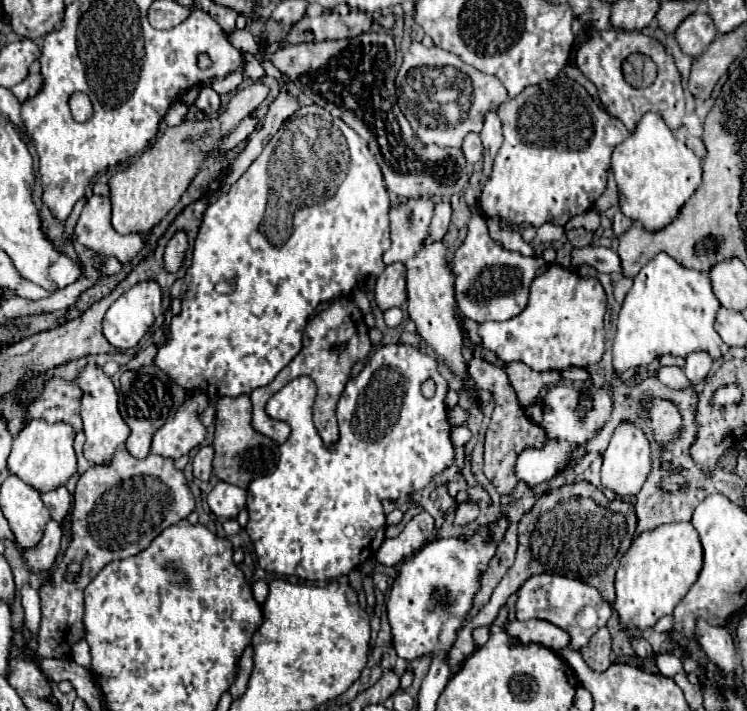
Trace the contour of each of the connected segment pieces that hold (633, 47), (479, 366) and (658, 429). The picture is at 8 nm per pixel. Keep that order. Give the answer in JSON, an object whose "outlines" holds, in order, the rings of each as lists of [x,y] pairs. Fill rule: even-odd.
{"outlines":[[[[622,29],[600,31],[600,33],[594,33],[592,37],[588,37],[584,43],[580,43],[580,47],[576,51],[576,67],[596,85],[602,105],[608,109],[610,115],[620,119],[628,131],[634,131],[638,119],[646,111],[660,113],[660,117],[664,119],[664,123],[670,129],[678,129],[682,125],[682,119],[686,113],[684,111],[686,101],[684,101],[684,91],[682,91],[682,77],[676,69],[674,57],[666,53],[666,47],[660,41],[646,37],[640,31],[622,31]],[[632,53],[648,55],[658,67],[656,81],[646,89],[636,89],[636,87],[628,85],[622,75],[622,63]]],[[[472,357],[472,361],[468,363],[468,373],[480,389],[490,391],[496,399],[496,409],[492,413],[492,421],[490,421],[490,427],[486,433],[486,445],[484,445],[484,475],[494,483],[494,487],[500,493],[510,493],[510,489],[518,481],[516,473],[514,473],[514,461],[516,461],[518,453],[530,445],[542,445],[544,433],[538,425],[528,421],[528,417],[524,415],[524,409],[518,403],[514,389],[506,381],[506,373],[502,367],[496,367],[484,359]]],[[[654,399],[652,403],[646,405],[650,409],[650,419],[652,419],[652,429],[654,435],[660,443],[668,443],[670,437],[680,431],[680,415],[676,411],[676,407],[670,401],[662,401],[662,399]]]]}

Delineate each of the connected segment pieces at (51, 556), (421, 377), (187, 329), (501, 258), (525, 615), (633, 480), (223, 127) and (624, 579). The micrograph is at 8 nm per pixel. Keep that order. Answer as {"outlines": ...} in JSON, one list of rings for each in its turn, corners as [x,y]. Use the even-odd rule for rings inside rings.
{"outlines":[[[[54,519],[48,521],[42,541],[34,549],[24,549],[26,565],[32,571],[48,571],[54,565],[56,555],[60,551],[60,537],[62,537],[60,523]]],[[[400,343],[376,349],[366,367],[346,383],[336,405],[340,439],[334,449],[328,449],[310,419],[304,419],[302,403],[280,403],[274,409],[274,419],[286,421],[292,433],[288,441],[280,445],[280,461],[274,473],[258,478],[248,486],[246,509],[250,519],[246,533],[254,543],[260,567],[278,575],[326,581],[350,573],[356,565],[372,557],[386,539],[384,529],[387,525],[380,508],[382,501],[394,501],[422,491],[434,475],[440,475],[454,463],[446,393],[448,383],[438,373],[438,361],[412,345]],[[426,379],[436,381],[436,395],[432,399],[426,399],[420,393],[420,385]]],[[[316,105],[300,107],[298,113],[294,113],[290,119],[286,119],[282,123],[282,129],[270,139],[270,143],[264,147],[260,157],[230,187],[230,191],[224,197],[220,197],[216,203],[206,207],[198,237],[194,241],[192,265],[186,269],[186,275],[182,279],[182,297],[180,297],[182,311],[180,311],[180,315],[172,317],[170,339],[158,349],[158,355],[154,357],[154,365],[160,367],[188,395],[204,393],[212,401],[216,401],[220,397],[250,395],[254,389],[266,387],[302,351],[302,331],[306,327],[308,315],[314,313],[314,309],[320,303],[326,303],[340,295],[348,295],[360,283],[360,273],[362,273],[362,279],[366,275],[376,273],[376,277],[378,277],[382,273],[382,269],[386,267],[382,263],[382,253],[390,247],[388,209],[390,209],[390,201],[388,201],[388,193],[386,193],[386,187],[382,181],[382,171],[380,171],[376,159],[372,157],[372,153],[368,151],[366,141],[362,141],[356,135],[356,131],[350,129],[342,119],[334,119],[322,107],[316,107]],[[272,193],[276,197],[280,197],[278,205],[268,205]]],[[[472,215],[468,235],[454,253],[454,287],[460,313],[478,325],[484,321],[508,321],[520,315],[528,305],[532,281],[542,275],[546,267],[548,263],[542,255],[526,257],[492,243],[486,233],[486,225],[482,225],[482,215]]],[[[542,573],[542,575],[534,575],[530,577],[520,589],[518,589],[518,601],[516,601],[516,619],[518,621],[526,621],[526,619],[542,619],[542,621],[548,621],[564,631],[570,633],[572,641],[570,641],[570,647],[572,649],[580,649],[582,645],[586,645],[590,641],[590,637],[606,625],[606,621],[610,619],[612,615],[612,609],[610,605],[602,599],[602,595],[598,593],[598,589],[578,581],[578,579],[568,579],[568,577],[562,577],[562,575],[548,575],[548,573]],[[584,607],[592,607],[598,615],[598,621],[594,627],[582,627],[578,623],[578,613],[584,609]]],[[[624,421],[616,427],[612,441],[604,453],[604,465],[602,465],[602,485],[612,489],[614,493],[626,497],[626,495],[638,495],[648,473],[652,469],[652,459],[650,459],[650,443],[642,429],[638,429],[636,423]]],[[[256,81],[250,87],[234,93],[222,115],[204,121],[184,119],[178,127],[168,127],[154,141],[154,145],[148,147],[130,167],[116,173],[108,181],[112,203],[112,227],[116,229],[116,233],[148,233],[152,227],[156,227],[188,189],[190,181],[194,179],[202,161],[214,149],[218,139],[228,133],[238,121],[250,115],[268,97],[268,91],[268,85]]],[[[670,523],[656,527],[652,531],[644,531],[634,539],[634,545],[626,551],[626,555],[620,561],[620,567],[616,571],[616,601],[614,609],[620,615],[620,627],[626,631],[638,629],[650,629],[656,625],[656,621],[664,615],[670,615],[678,601],[688,593],[688,589],[698,579],[698,573],[702,569],[702,545],[698,539],[696,529],[688,523]]]]}

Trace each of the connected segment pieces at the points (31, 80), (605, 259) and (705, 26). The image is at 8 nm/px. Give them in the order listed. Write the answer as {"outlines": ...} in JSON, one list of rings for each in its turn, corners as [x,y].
{"outlines":[[[[28,75],[22,83],[14,85],[12,93],[20,99],[20,101],[26,101],[28,97],[34,97],[42,87],[42,77],[40,75]]],[[[576,247],[572,251],[572,261],[570,261],[570,269],[578,271],[582,265],[590,265],[594,267],[598,273],[620,273],[620,257],[616,251],[608,249],[608,247]]],[[[692,13],[680,23],[674,35],[682,45],[684,53],[690,53],[690,57],[698,57],[706,51],[706,47],[718,35],[718,31],[708,13]]]]}

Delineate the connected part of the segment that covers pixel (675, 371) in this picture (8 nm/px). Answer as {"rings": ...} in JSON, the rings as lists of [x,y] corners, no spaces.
{"rings":[[[660,367],[658,379],[672,389],[688,389],[692,385],[680,367]]]}

